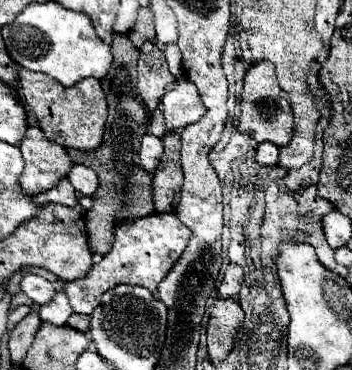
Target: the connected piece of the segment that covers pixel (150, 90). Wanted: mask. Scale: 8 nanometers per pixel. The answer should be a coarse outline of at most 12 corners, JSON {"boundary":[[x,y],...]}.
{"boundary":[[144,42],[138,58],[138,92],[150,112],[174,76],[164,52]]}

